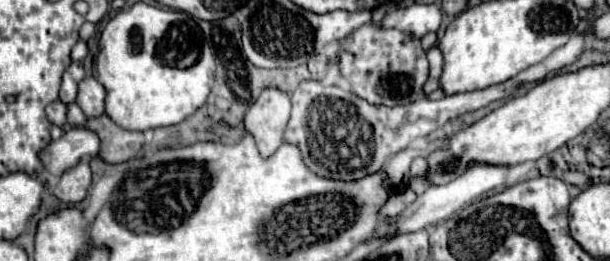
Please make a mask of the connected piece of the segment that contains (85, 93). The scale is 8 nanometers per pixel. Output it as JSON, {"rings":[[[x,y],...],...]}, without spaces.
{"rings":[[[85,77],[85,81],[81,81],[79,85],[79,93],[77,93],[77,101],[75,101],[81,111],[87,117],[99,117],[105,113],[105,89],[103,85],[95,79],[95,77]]]}

